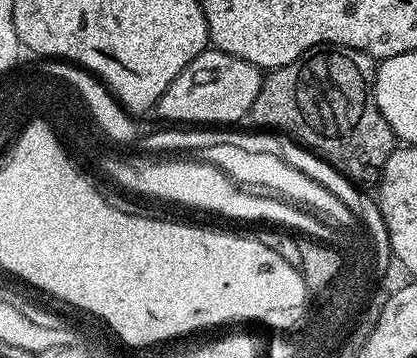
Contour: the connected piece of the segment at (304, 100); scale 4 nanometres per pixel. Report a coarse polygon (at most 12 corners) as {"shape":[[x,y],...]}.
{"shape":[[314,47],[273,68],[255,128],[288,135],[355,185],[396,140],[375,60]]}

